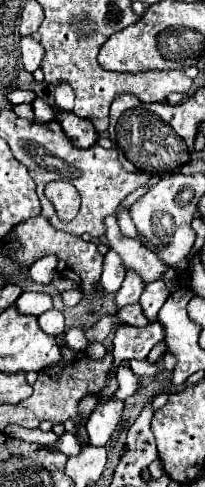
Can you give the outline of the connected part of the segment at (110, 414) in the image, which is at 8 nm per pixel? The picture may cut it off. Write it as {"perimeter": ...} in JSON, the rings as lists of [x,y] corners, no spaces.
{"perimeter":[[[109,400],[91,412],[87,420],[87,432],[93,446],[105,446],[109,442],[111,434],[123,420],[123,408],[125,404],[121,400]]]}

